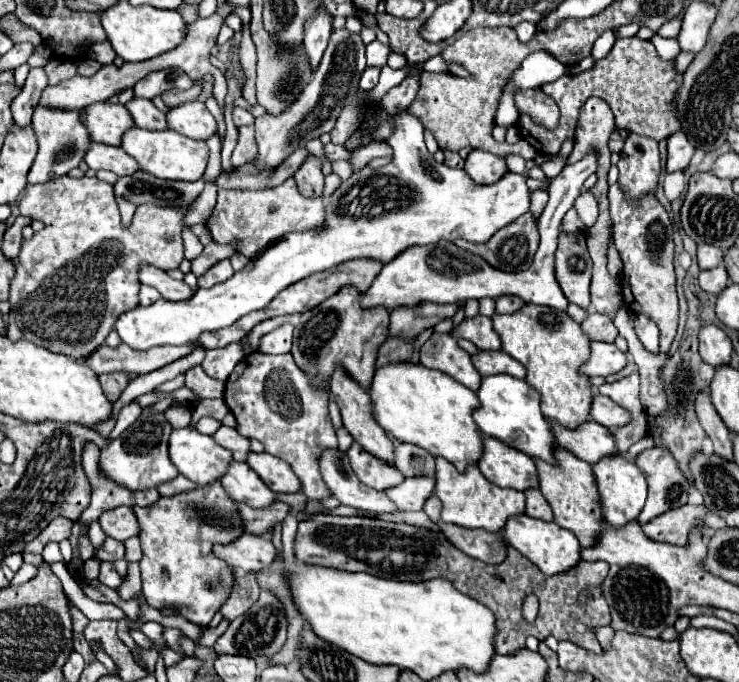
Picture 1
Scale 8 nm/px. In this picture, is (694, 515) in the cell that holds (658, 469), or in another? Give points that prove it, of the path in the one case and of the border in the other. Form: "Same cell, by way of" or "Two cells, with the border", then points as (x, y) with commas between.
Two cells, with the border (642, 525), (647, 524), (654, 517), (664, 514), (667, 510), (688, 504)

